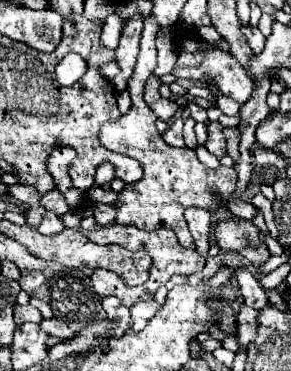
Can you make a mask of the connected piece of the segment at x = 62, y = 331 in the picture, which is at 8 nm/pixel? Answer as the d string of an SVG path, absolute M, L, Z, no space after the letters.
M61 318L43 320L43 322L41 322L41 328L43 328L43 332L47 332L49 336L55 336L55 338L59 338L59 340L71 340L71 338L77 336L77 334L65 324L65 320L61 320Z

